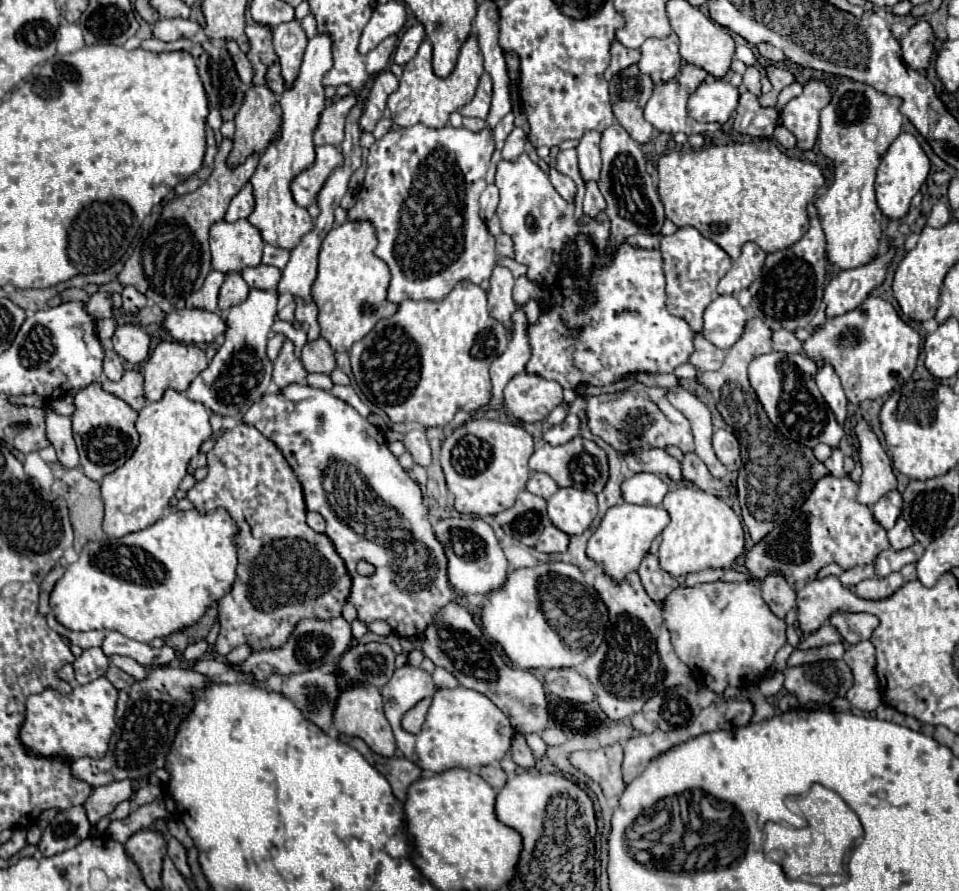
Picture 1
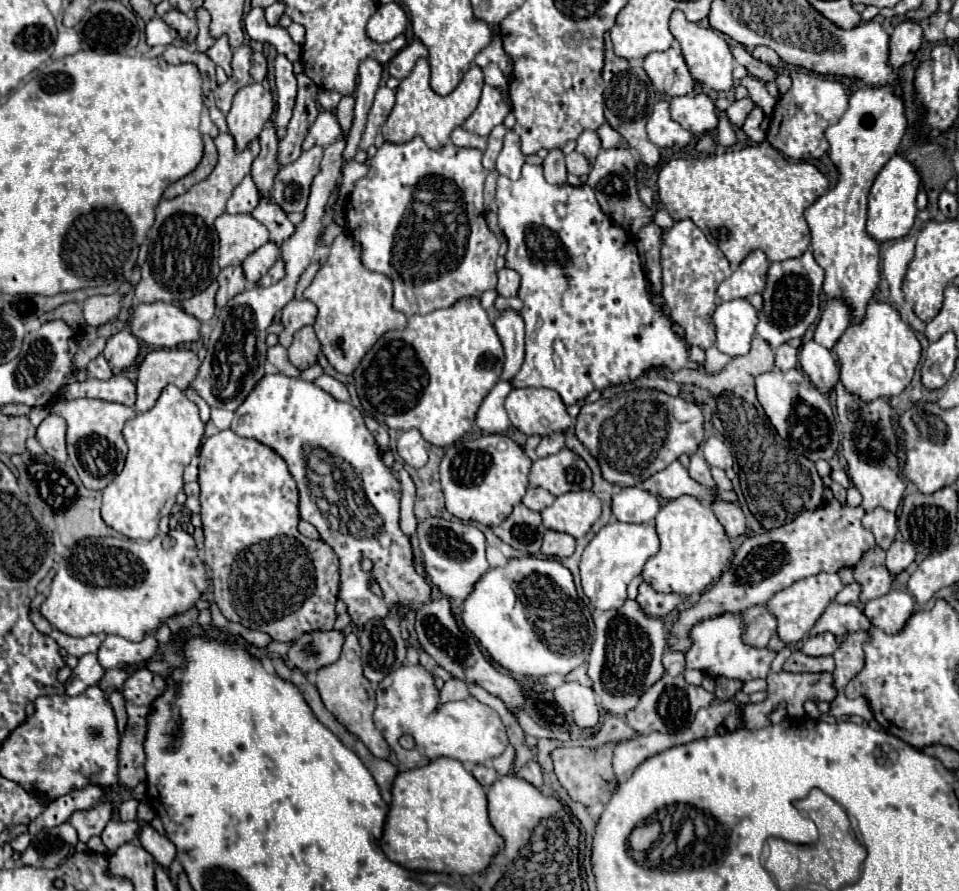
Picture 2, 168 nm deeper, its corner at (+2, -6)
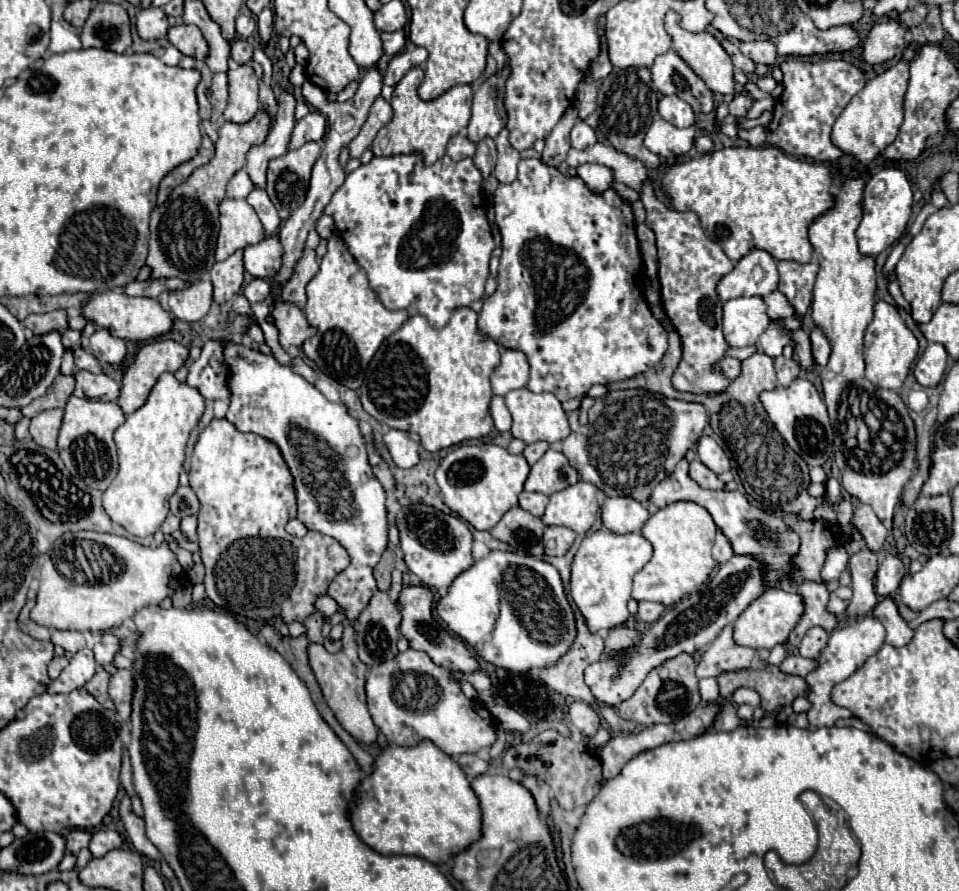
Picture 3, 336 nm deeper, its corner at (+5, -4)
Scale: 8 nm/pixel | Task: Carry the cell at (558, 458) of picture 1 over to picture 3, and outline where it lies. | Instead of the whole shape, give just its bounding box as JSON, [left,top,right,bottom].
[525,449,579,495]

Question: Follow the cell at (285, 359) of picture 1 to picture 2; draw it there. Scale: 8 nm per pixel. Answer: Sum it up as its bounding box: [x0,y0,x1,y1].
[278,299,316,347]

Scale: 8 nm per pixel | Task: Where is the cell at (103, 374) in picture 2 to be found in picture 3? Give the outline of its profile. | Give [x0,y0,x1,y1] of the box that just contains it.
[73,349,101,373]

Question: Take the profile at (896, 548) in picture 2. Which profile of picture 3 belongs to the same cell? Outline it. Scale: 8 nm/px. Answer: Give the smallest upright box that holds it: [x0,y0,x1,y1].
[875,555,905,597]

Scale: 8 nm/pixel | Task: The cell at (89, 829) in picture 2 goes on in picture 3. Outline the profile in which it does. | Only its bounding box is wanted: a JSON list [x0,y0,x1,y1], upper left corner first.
[65,829,91,855]

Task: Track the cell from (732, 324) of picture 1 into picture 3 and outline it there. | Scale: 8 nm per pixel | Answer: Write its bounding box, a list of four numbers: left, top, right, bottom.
[723,297,769,347]

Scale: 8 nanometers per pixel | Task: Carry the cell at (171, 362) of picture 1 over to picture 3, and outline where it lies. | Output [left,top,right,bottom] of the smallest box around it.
[117,339,189,415]

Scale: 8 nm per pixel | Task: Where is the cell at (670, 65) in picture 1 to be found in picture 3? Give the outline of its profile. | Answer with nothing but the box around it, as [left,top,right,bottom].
[651,51,715,113]

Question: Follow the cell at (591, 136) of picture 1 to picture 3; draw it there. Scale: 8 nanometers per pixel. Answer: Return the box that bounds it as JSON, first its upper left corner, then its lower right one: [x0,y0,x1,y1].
[571,121,597,149]

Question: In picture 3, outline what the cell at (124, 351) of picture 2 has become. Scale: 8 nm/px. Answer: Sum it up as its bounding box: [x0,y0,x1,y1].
[89,329,127,365]

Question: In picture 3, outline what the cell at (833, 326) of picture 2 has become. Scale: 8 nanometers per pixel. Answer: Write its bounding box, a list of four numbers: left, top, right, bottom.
[811,327,831,367]

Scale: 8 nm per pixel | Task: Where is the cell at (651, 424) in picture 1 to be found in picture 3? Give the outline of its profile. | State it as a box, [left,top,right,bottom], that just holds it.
[563,389,709,503]

